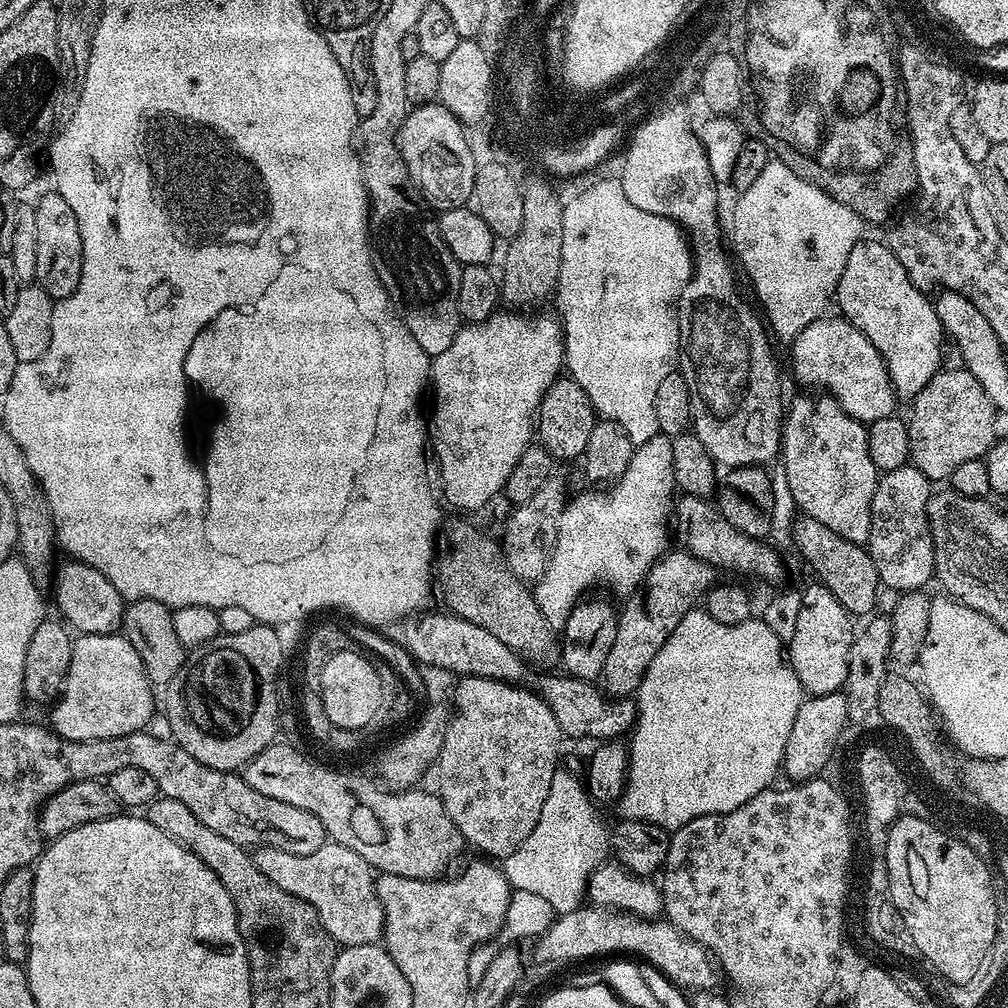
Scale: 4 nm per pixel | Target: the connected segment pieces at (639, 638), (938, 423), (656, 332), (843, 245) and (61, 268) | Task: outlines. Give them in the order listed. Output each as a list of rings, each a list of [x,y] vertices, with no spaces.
[[[669,550],[650,566],[639,588],[623,601],[616,618],[614,646],[606,657],[602,673],[602,688],[609,697],[628,698],[639,688],[650,662],[666,646],[670,634],[686,618],[686,614],[705,599],[709,588],[717,583],[717,569],[705,560],[699,560],[687,550]]]
[[[944,368],[936,372],[923,390],[913,397],[911,404],[912,412],[907,421],[910,430],[911,463],[933,482],[949,479],[954,470],[965,462],[983,459],[998,438],[996,433],[998,410],[990,402],[989,395],[982,389],[981,383],[968,369],[950,371]]]
[[[619,179],[612,180],[596,180],[589,188],[584,188],[572,201],[567,201],[564,204],[564,213],[562,214],[562,266],[558,274],[558,282],[556,283],[556,291],[554,293],[554,301],[556,300],[555,311],[558,313],[558,319],[564,329],[564,363],[566,365],[567,375],[574,382],[578,382],[578,386],[582,386],[582,390],[586,390],[586,394],[590,398],[592,405],[596,407],[597,413],[605,420],[613,420],[618,426],[622,426],[622,430],[626,430],[626,436],[630,438],[630,442],[634,446],[639,446],[650,442],[650,438],[661,435],[660,427],[658,426],[658,414],[654,414],[654,397],[658,395],[658,386],[666,378],[666,374],[670,374],[677,367],[676,355],[679,357],[682,352],[682,341],[680,338],[680,317],[678,315],[678,305],[680,295],[686,283],[686,233],[680,225],[676,224],[670,218],[659,216],[658,214],[650,214],[646,210],[642,210],[638,206],[634,206],[634,202],[630,202],[630,198],[626,198],[624,188],[620,184]]]
[[[775,158],[769,159],[766,170],[758,174],[754,186],[735,198],[736,244],[740,247],[740,260],[756,291],[755,303],[762,309],[771,335],[777,341],[791,342],[798,334],[802,334],[802,330],[806,330],[806,326],[810,326],[810,322],[825,315],[824,307],[835,297],[842,270],[846,270],[846,258],[850,258],[850,250],[854,250],[854,246],[862,239],[863,232],[860,231],[866,228],[865,221],[857,212],[850,210],[850,206],[804,181],[789,166]]]
[[[48,190],[34,204],[34,226],[38,226],[35,283],[48,292],[53,302],[70,298],[82,278],[82,234],[78,234],[78,218],[74,218],[74,210],[70,210],[66,198]]]

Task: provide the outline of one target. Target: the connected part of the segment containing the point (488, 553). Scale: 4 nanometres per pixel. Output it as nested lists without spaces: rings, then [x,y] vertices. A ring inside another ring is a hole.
[[[460,518],[448,519],[441,525],[437,533],[437,558],[434,562],[434,582],[440,597],[445,602],[444,605],[453,615],[460,616],[463,620],[474,622],[475,625],[482,626],[494,637],[501,639],[506,646],[510,646],[513,652],[532,663],[535,667],[542,667],[542,670],[552,670],[561,663],[560,650],[561,643],[552,631],[553,627],[541,612],[537,604],[535,593],[529,585],[519,579],[512,572],[507,564],[501,543],[482,532],[472,523]]]

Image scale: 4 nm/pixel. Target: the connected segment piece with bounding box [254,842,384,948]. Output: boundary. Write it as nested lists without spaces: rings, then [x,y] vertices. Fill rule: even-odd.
[[[325,842],[314,854],[290,854],[260,846],[255,849],[254,863],[274,886],[314,906],[329,938],[340,948],[375,944],[383,937],[384,911],[376,894],[376,876],[366,858],[354,850],[333,842]]]

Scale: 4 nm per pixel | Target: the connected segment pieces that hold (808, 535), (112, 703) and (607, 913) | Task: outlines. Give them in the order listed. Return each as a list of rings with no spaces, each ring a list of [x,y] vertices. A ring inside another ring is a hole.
[[[806,515],[799,517],[800,521],[792,528],[792,536],[796,539],[796,548],[808,559],[808,564],[817,572],[819,583],[825,584],[842,602],[842,606],[853,618],[868,618],[877,611],[876,595],[882,592],[880,572],[876,568],[876,562],[872,559],[872,553],[863,544],[855,544],[842,534],[834,534],[830,526],[822,526],[814,518]]]
[[[123,634],[77,635],[72,642],[70,666],[66,670],[60,695],[56,697],[50,708],[52,711],[50,728],[57,736],[74,742],[122,738],[122,734],[145,731],[154,714],[152,691],[154,691],[153,685],[142,670],[142,660],[138,658],[134,646],[130,646],[130,642]]]
[[[581,906],[557,915],[552,925],[538,937],[534,949],[534,956],[541,961],[571,959],[572,956],[585,956],[591,961],[596,956],[608,958],[613,954],[631,954],[643,963],[652,964],[683,990],[712,990],[722,980],[711,951],[669,924],[667,919],[633,916],[599,906]]]

